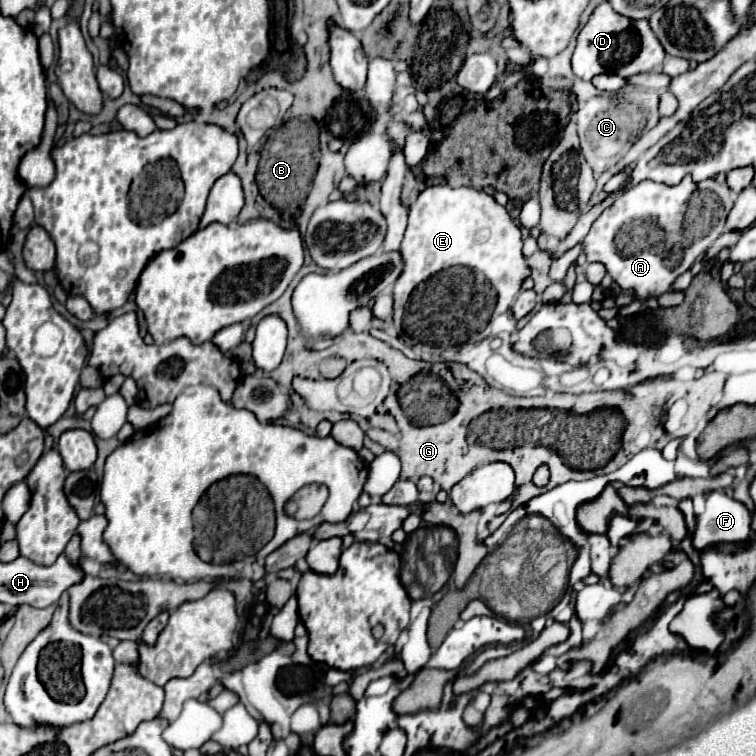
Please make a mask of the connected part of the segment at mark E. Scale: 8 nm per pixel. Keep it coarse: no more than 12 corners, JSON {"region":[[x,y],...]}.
{"region":[[448,184],[410,206],[393,320],[414,286],[468,266],[512,308],[532,268],[494,196]]}

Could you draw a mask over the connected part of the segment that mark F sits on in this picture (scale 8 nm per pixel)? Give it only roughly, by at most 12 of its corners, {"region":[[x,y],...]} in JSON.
{"region":[[710,492],[692,544],[746,542],[752,512],[726,492]]}

